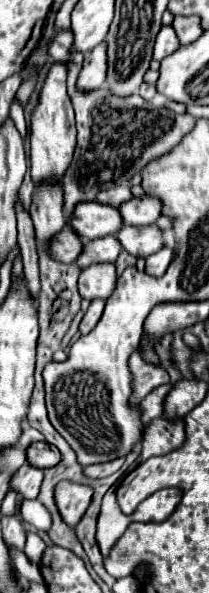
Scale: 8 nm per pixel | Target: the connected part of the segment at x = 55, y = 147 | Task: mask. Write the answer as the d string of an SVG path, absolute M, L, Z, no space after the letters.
M53 63L47 79L41 87L39 101L31 113L31 177L35 185L41 181L59 181L65 173L65 169L71 163L73 149L75 149L75 117L73 117L73 105L67 95L67 63Z

